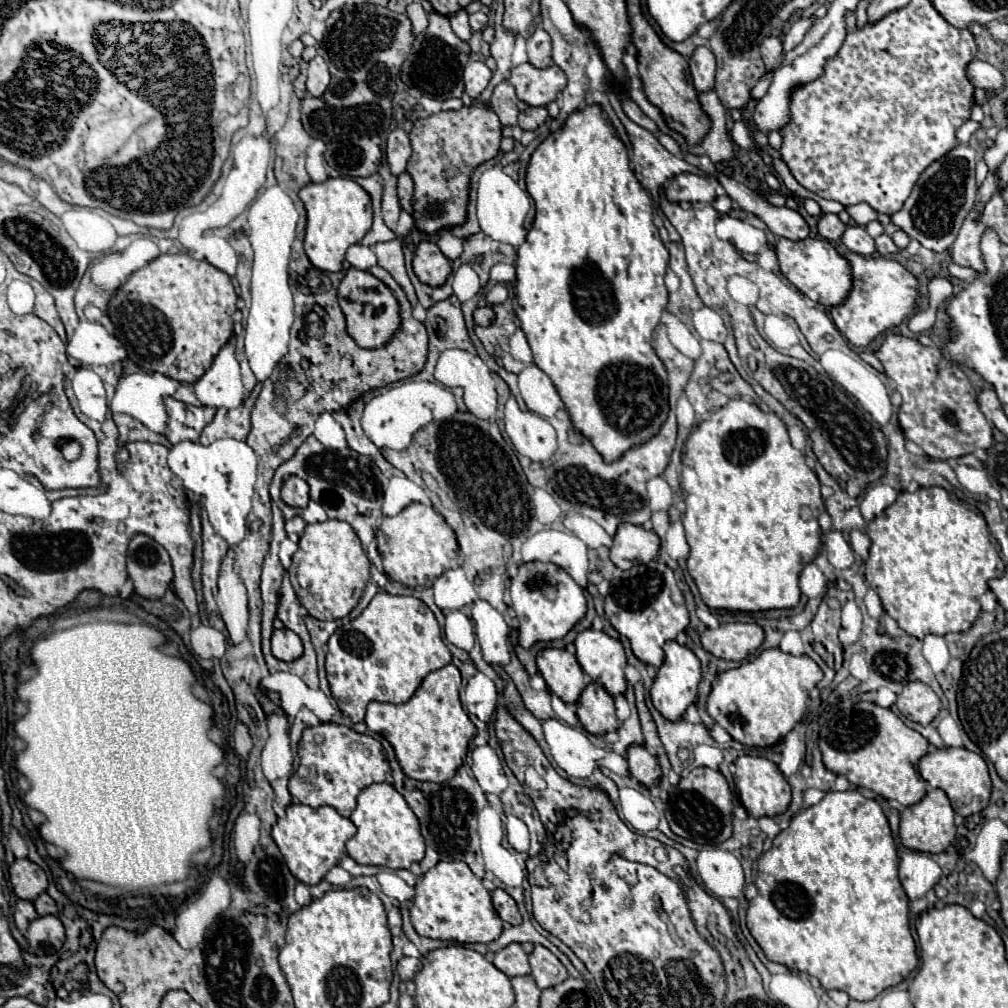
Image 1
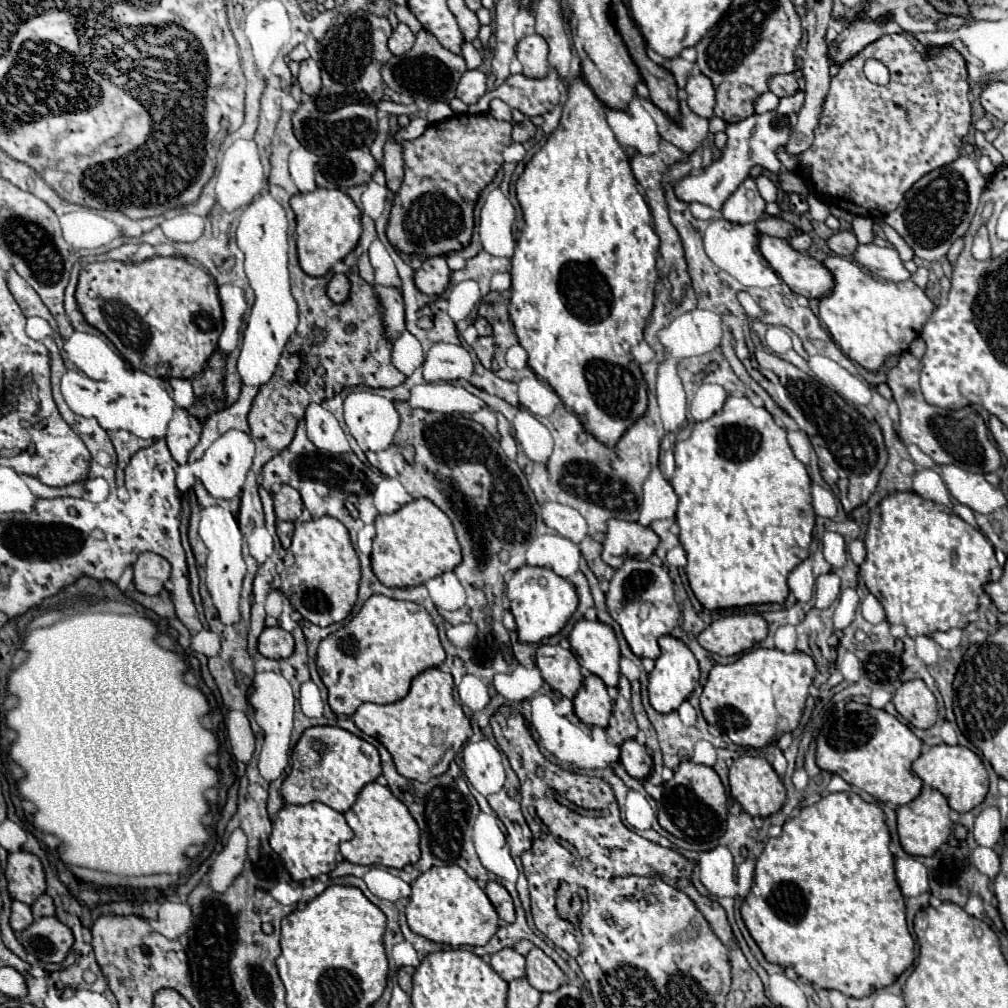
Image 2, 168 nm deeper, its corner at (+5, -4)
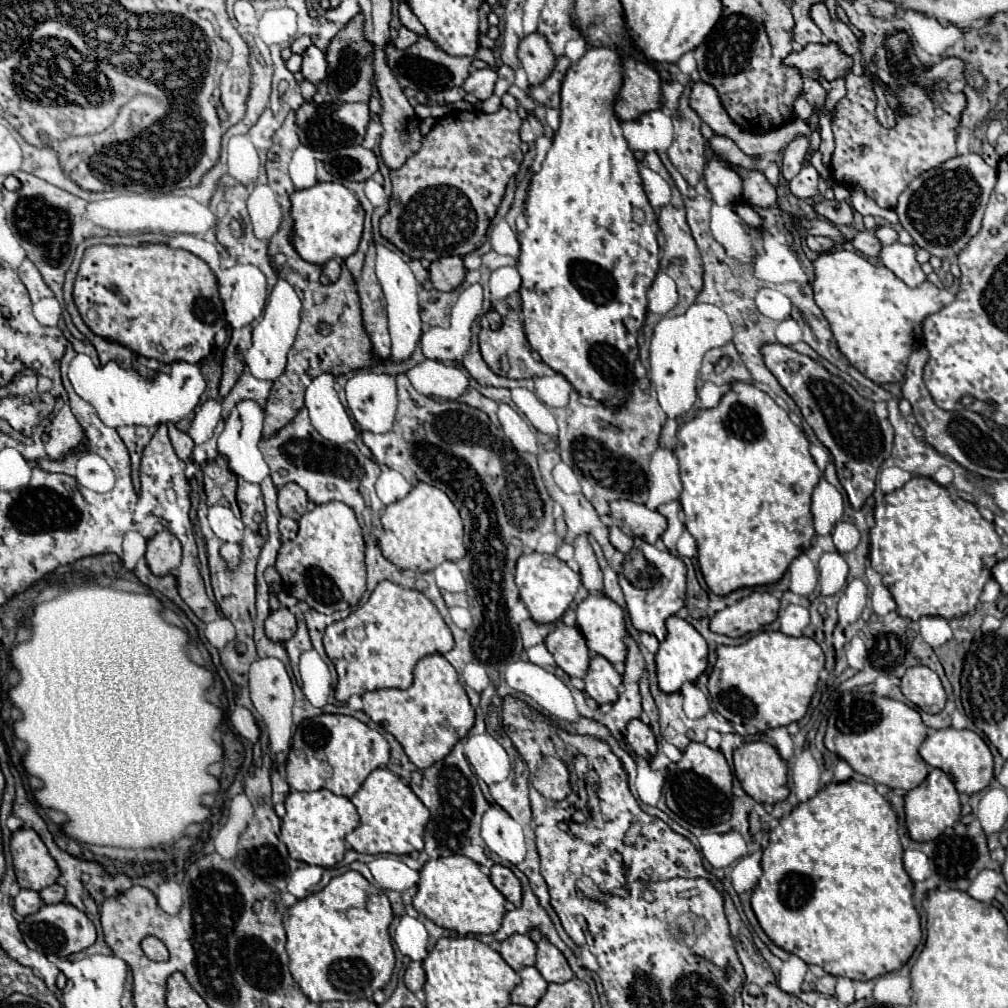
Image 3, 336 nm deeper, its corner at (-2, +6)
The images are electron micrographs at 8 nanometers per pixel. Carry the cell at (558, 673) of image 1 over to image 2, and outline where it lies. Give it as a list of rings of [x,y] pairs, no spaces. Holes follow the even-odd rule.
[[[542,644],[536,652],[536,666],[542,672],[544,682],[564,698],[574,698],[582,686],[582,672],[576,656],[552,644]]]

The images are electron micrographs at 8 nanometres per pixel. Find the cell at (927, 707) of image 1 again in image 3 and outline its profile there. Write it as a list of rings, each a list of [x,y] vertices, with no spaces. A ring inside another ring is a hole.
[[[913,666],[901,678],[901,692],[909,702],[927,714],[937,714],[945,708],[945,690],[939,676],[927,666]]]

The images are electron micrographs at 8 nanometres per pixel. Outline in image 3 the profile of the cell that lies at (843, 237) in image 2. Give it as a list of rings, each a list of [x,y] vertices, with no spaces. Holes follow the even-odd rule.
[[[863,230],[863,232],[857,232],[855,238],[851,240],[851,244],[855,246],[855,250],[859,250],[861,254],[869,256],[869,258],[877,258],[877,254],[881,252],[881,242],[875,234]]]

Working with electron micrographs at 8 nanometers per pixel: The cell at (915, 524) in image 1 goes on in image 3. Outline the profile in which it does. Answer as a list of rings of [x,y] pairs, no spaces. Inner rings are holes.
[[[913,476],[903,488],[891,492],[891,494],[885,494],[883,502],[875,506],[875,526],[871,528],[871,550],[869,550],[869,558],[871,558],[871,566],[883,576],[883,584],[889,588],[889,592],[893,594],[895,602],[897,602],[897,612],[899,616],[903,618],[909,618],[909,620],[919,620],[921,616],[943,616],[943,618],[957,618],[961,614],[973,614],[975,612],[975,606],[979,602],[979,596],[981,596],[981,590],[985,586],[985,582],[991,578],[991,568],[999,562],[1001,558],[1001,552],[1003,552],[1003,544],[1001,544],[1001,538],[999,534],[995,532],[995,526],[991,522],[987,522],[979,510],[975,508],[975,504],[963,500],[953,488],[945,488],[945,486],[939,486],[935,484],[931,478],[927,476]]]

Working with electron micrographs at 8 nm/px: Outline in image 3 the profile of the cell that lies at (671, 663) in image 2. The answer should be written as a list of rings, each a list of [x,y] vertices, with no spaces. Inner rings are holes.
[[[669,616],[665,624],[667,624],[667,636],[655,654],[655,662],[657,662],[659,688],[671,694],[679,692],[685,682],[695,682],[703,674],[703,670],[707,668],[707,642],[687,620],[679,616]]]

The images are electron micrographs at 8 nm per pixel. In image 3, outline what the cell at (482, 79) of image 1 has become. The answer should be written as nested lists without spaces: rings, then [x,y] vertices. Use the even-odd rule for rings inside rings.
[[[493,68],[471,70],[469,78],[463,84],[463,90],[467,94],[473,94],[477,100],[487,100],[493,94],[495,82],[497,82],[497,72]]]

